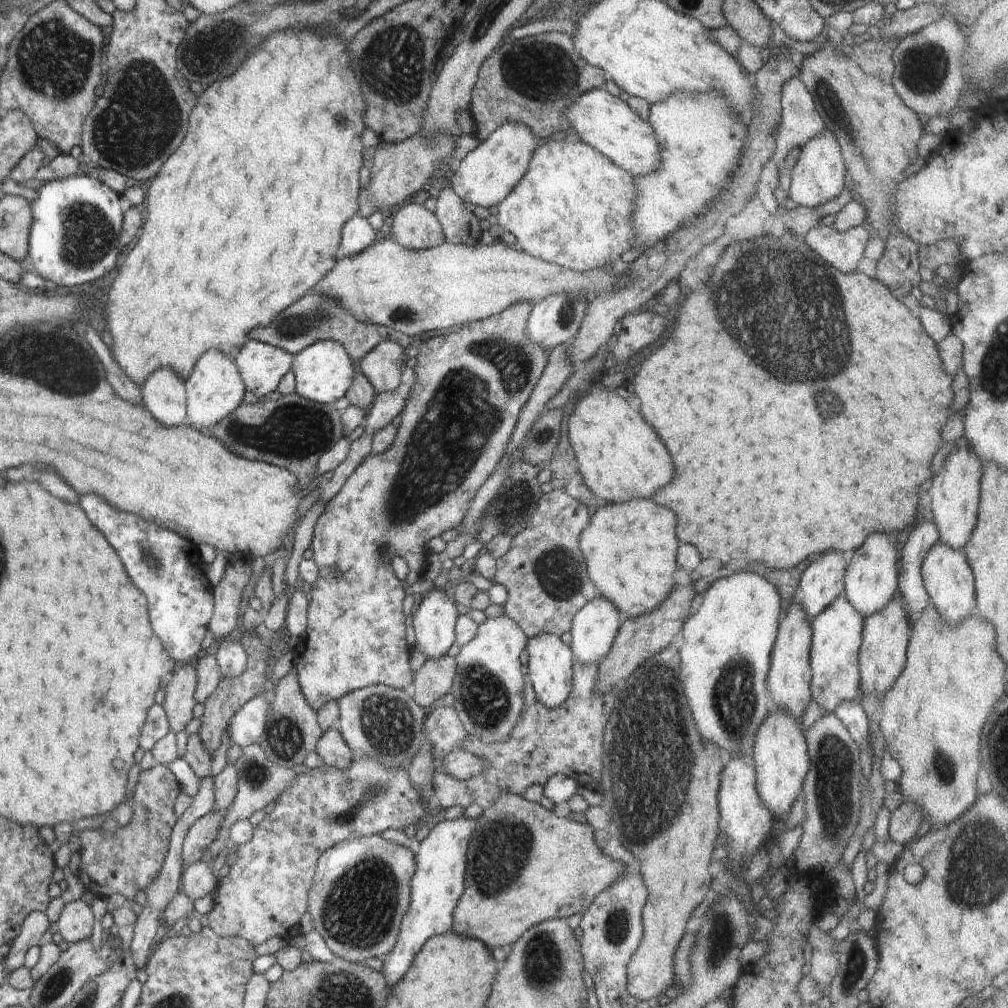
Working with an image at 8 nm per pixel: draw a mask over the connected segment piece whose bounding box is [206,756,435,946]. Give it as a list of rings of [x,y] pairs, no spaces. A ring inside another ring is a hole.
[[[362,756],[360,758],[353,758],[350,762],[350,766],[346,770],[338,770],[338,768],[332,768],[330,766],[322,765],[318,768],[312,768],[306,773],[296,774],[294,782],[276,798],[272,805],[267,809],[264,819],[255,827],[253,827],[252,838],[246,842],[246,844],[238,845],[236,850],[236,862],[229,866],[230,872],[228,875],[221,878],[218,883],[218,895],[214,908],[210,910],[206,918],[208,918],[208,927],[210,927],[216,934],[222,937],[242,937],[252,944],[258,946],[264,944],[269,938],[283,938],[290,940],[301,934],[300,931],[300,918],[306,913],[308,906],[308,891],[312,886],[312,880],[314,878],[315,866],[320,855],[337,845],[345,839],[362,838],[365,836],[379,836],[386,830],[394,829],[402,831],[407,826],[419,826],[430,816],[432,816],[435,806],[428,804],[421,796],[418,790],[414,790],[412,782],[410,782],[410,776],[408,776],[408,767],[411,764],[404,764],[404,766],[394,766],[394,768],[386,768],[380,760],[376,758],[370,758],[370,756]]]

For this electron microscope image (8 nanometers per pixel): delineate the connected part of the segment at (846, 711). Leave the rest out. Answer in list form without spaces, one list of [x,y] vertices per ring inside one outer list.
[[[846,700],[834,710],[834,714],[848,729],[850,736],[854,738],[854,742],[862,748],[864,742],[868,742],[868,738],[870,738],[870,720],[861,703],[857,700]]]

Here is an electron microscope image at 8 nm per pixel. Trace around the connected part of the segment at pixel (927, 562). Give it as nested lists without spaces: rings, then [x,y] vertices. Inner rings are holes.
[[[936,542],[924,558],[921,574],[924,588],[929,596],[929,604],[934,606],[934,610],[944,620],[944,624],[958,626],[958,622],[968,618],[972,614],[972,610],[976,612],[974,574],[972,574],[972,568],[970,568],[968,558],[962,549],[954,550],[954,546],[946,546],[942,542]]]

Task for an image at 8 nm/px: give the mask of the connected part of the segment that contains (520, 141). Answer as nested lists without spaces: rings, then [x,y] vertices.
[[[508,122],[499,126],[488,138],[466,154],[456,165],[456,170],[451,171],[450,186],[464,202],[476,206],[490,208],[500,204],[514,190],[514,187],[524,178],[532,153],[538,146],[538,139],[528,126],[521,122]]]

